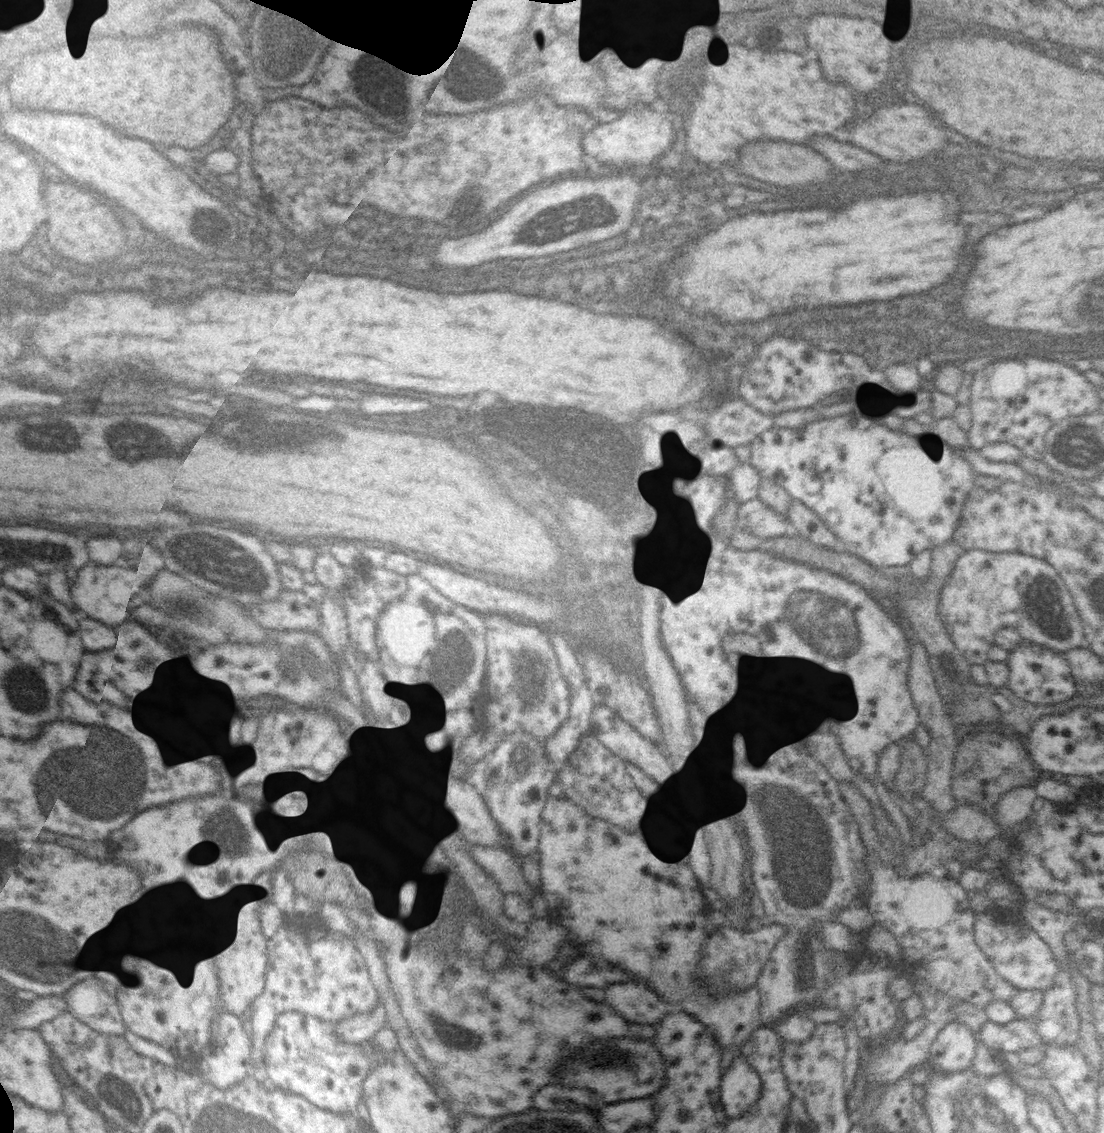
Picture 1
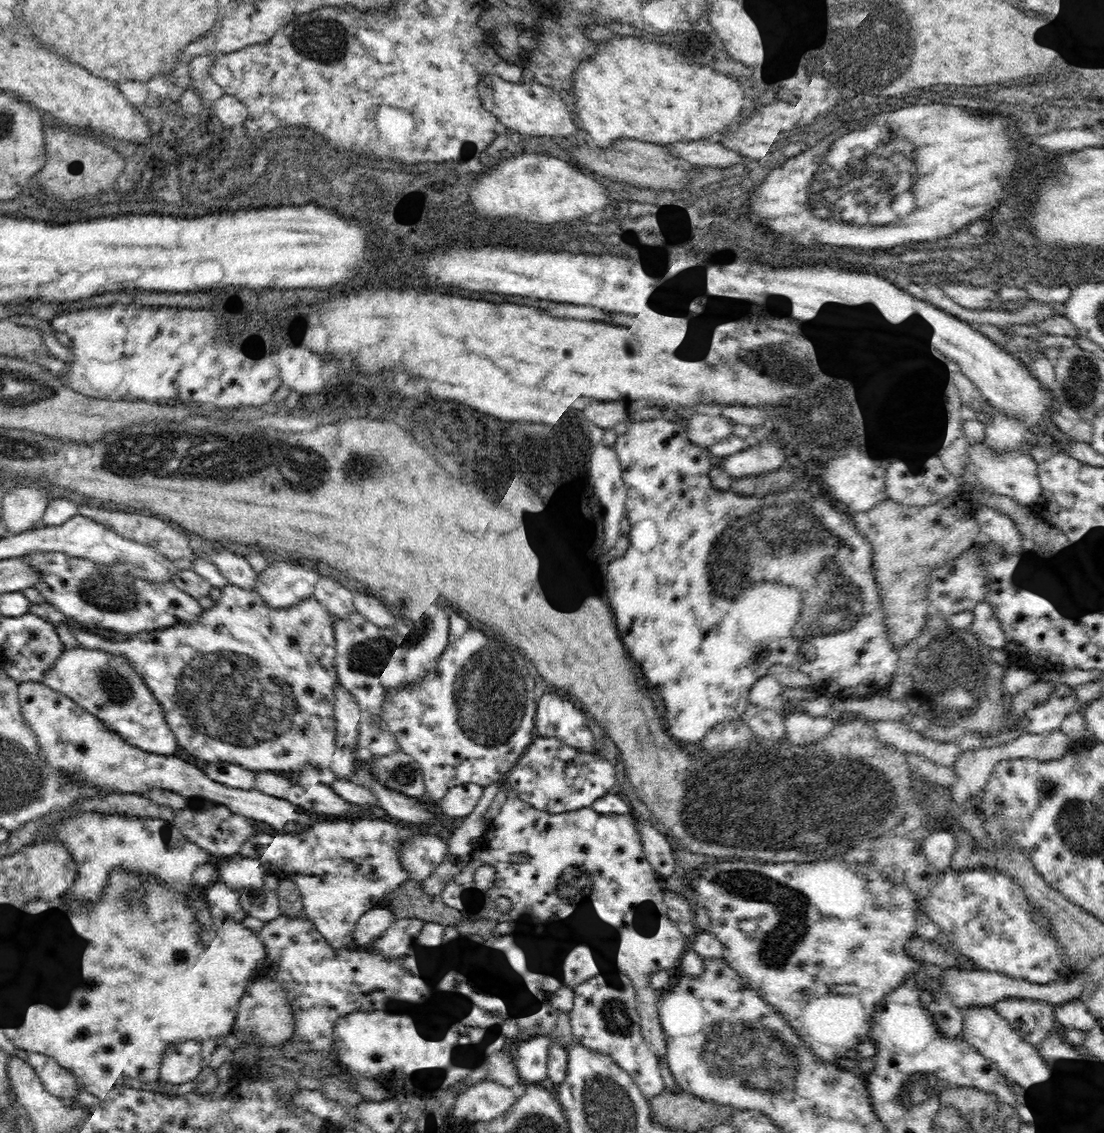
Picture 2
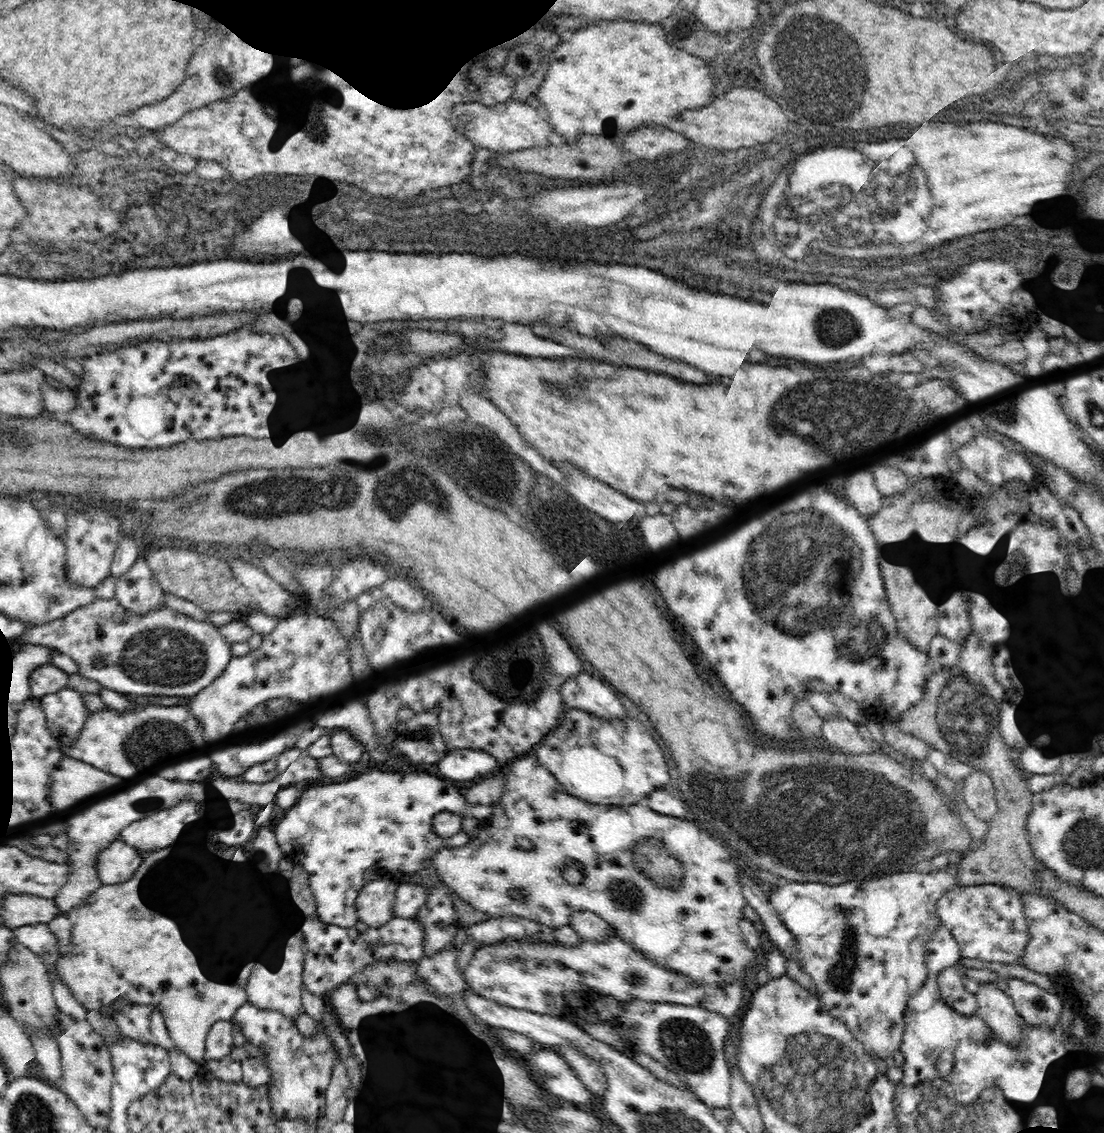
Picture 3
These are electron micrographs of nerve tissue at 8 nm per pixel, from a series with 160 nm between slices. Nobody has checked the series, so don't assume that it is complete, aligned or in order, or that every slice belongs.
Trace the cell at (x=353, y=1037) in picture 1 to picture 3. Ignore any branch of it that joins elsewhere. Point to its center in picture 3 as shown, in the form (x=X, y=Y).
(x=411, y=896)

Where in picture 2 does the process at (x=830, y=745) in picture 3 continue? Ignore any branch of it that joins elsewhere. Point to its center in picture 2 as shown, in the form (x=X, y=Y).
(x=803, y=730)

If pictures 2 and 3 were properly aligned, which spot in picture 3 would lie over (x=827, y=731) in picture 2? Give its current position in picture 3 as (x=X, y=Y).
(x=872, y=757)

